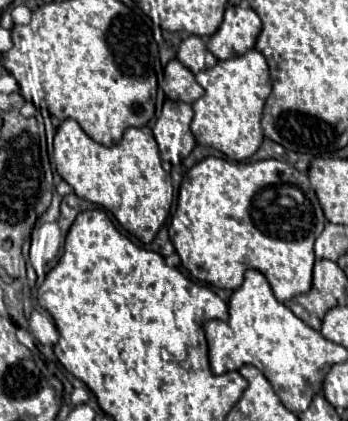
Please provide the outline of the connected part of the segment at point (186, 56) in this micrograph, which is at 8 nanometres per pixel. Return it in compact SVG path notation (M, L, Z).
M189 35L187 39L183 39L179 51L177 51L177 59L189 67L193 73L199 73L203 69L209 69L217 64L216 57L207 49L204 41L197 35Z

